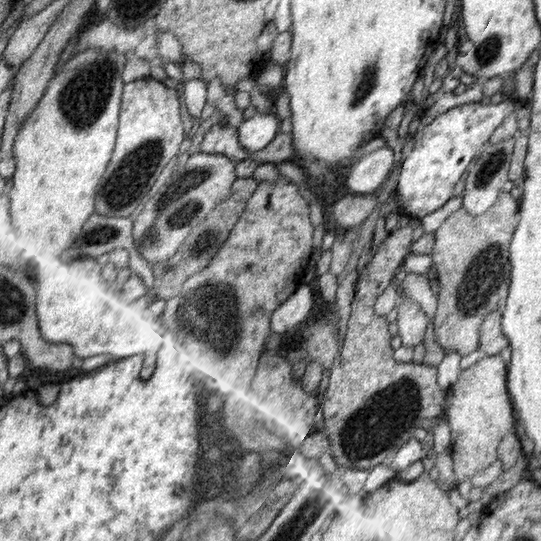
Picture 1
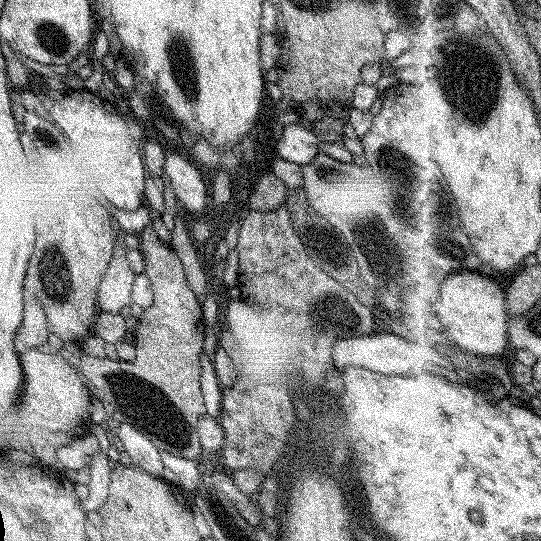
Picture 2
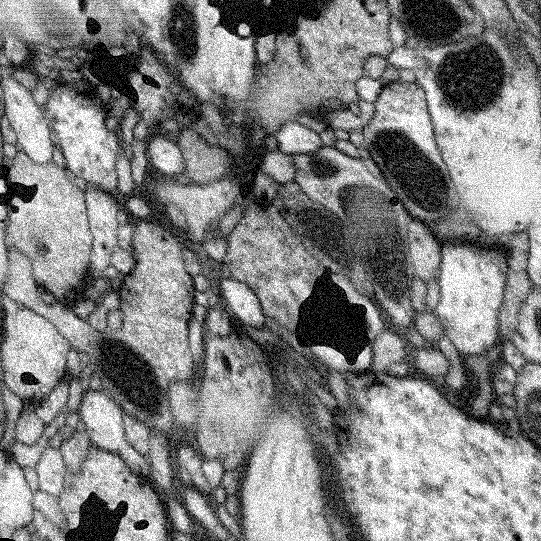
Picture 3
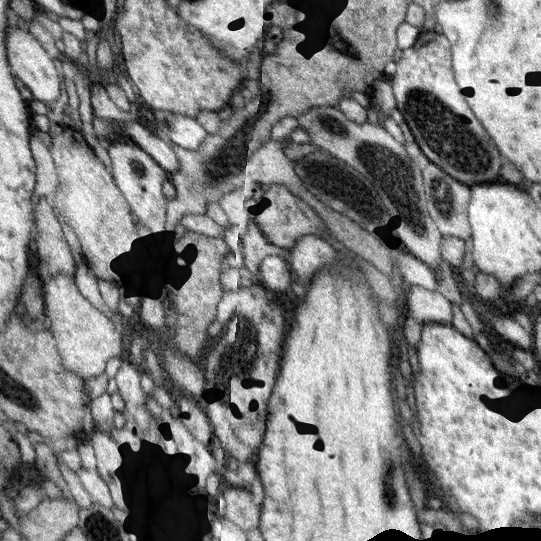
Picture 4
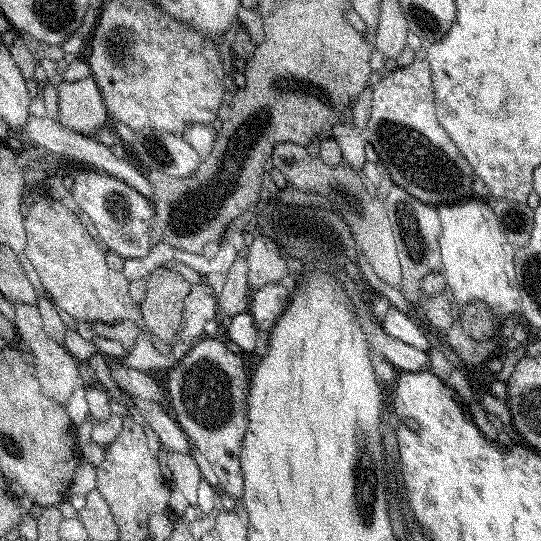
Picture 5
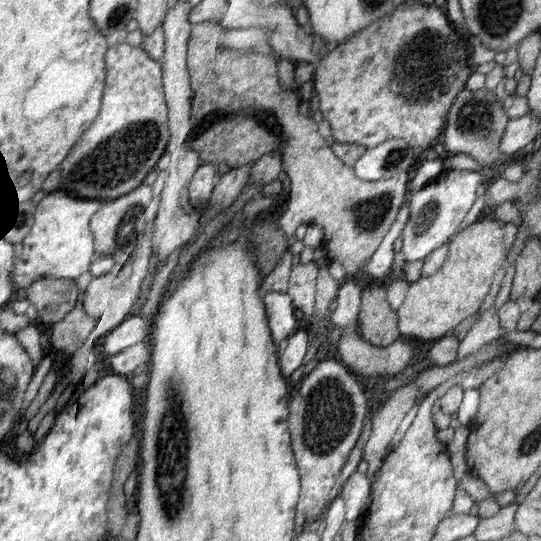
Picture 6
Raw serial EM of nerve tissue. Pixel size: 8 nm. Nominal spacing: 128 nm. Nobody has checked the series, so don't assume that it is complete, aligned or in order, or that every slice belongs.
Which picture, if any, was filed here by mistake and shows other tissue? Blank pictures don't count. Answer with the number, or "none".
none

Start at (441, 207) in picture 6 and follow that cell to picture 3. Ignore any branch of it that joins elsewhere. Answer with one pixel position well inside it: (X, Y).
(102, 210)

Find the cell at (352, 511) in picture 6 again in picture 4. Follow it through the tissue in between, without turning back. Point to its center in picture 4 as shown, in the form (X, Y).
(201, 463)

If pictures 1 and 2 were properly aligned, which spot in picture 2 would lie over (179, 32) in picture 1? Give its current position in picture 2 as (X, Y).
(377, 40)

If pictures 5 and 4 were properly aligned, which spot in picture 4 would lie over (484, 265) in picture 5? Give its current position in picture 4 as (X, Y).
(514, 231)

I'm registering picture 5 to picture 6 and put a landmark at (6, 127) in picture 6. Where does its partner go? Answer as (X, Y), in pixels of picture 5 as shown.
(532, 129)

